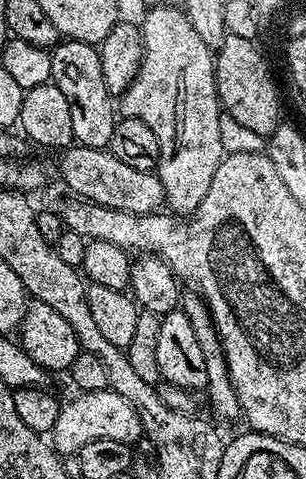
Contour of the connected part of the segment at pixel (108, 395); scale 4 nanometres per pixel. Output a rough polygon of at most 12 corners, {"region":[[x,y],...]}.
{"region":[[78,392],[62,404],[55,452],[76,454],[96,438],[131,446],[140,414],[120,394]]}

